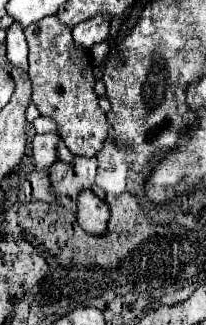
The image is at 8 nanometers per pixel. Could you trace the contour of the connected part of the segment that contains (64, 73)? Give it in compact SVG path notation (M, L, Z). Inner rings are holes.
M47 16L25 28L29 44L29 78L33 82L33 102L41 116L57 122L65 146L77 156L95 156L109 136L109 122L95 94L93 62L87 50L73 44L71 30L57 16Z

